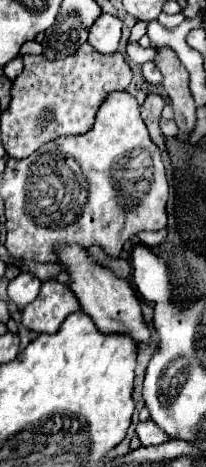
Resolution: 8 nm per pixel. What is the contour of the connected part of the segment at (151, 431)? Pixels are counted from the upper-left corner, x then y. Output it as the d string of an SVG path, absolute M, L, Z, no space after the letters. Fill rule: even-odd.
M151 420L147 422L139 422L137 424L137 434L143 446L151 446L151 444L163 444L165 440L171 440L171 436L165 436L165 432L161 432L161 428L157 428L157 424L153 424Z

